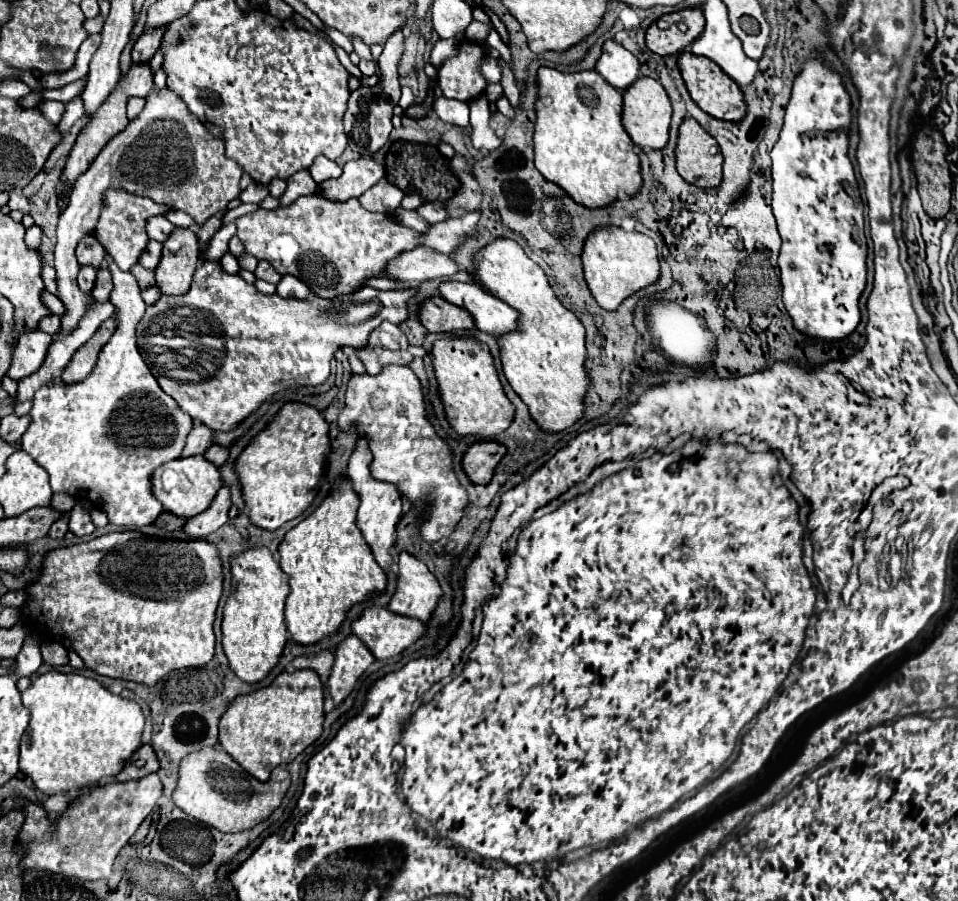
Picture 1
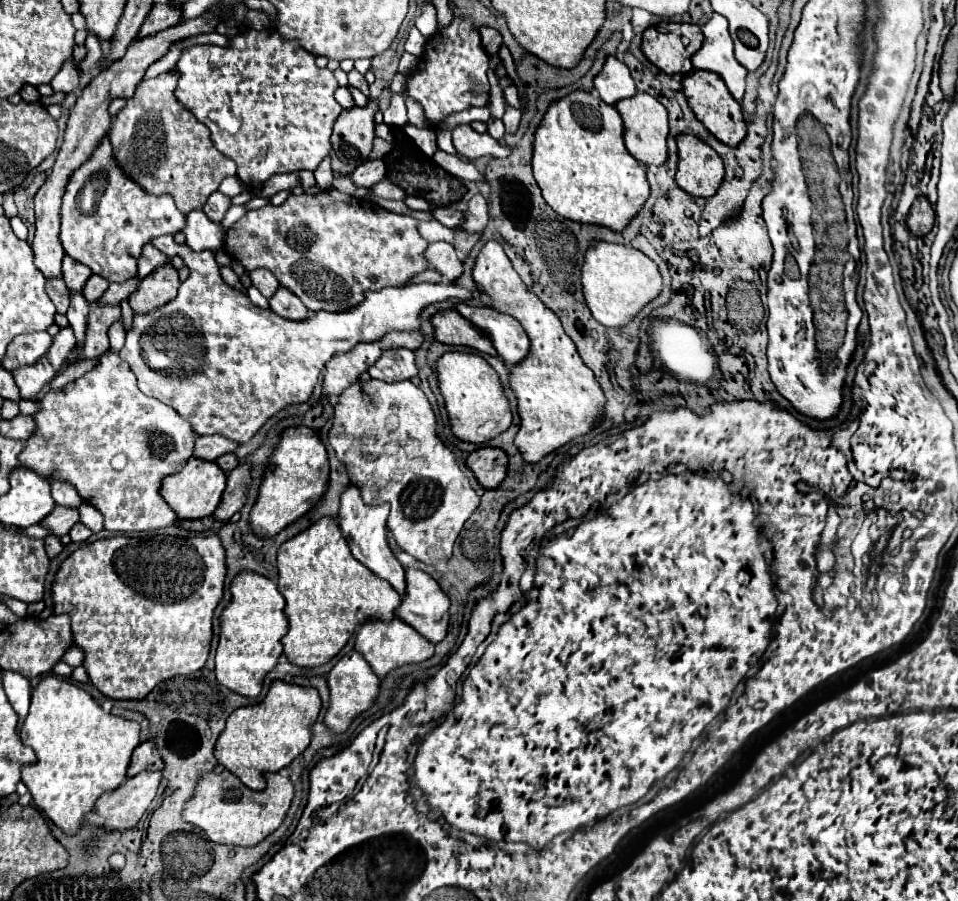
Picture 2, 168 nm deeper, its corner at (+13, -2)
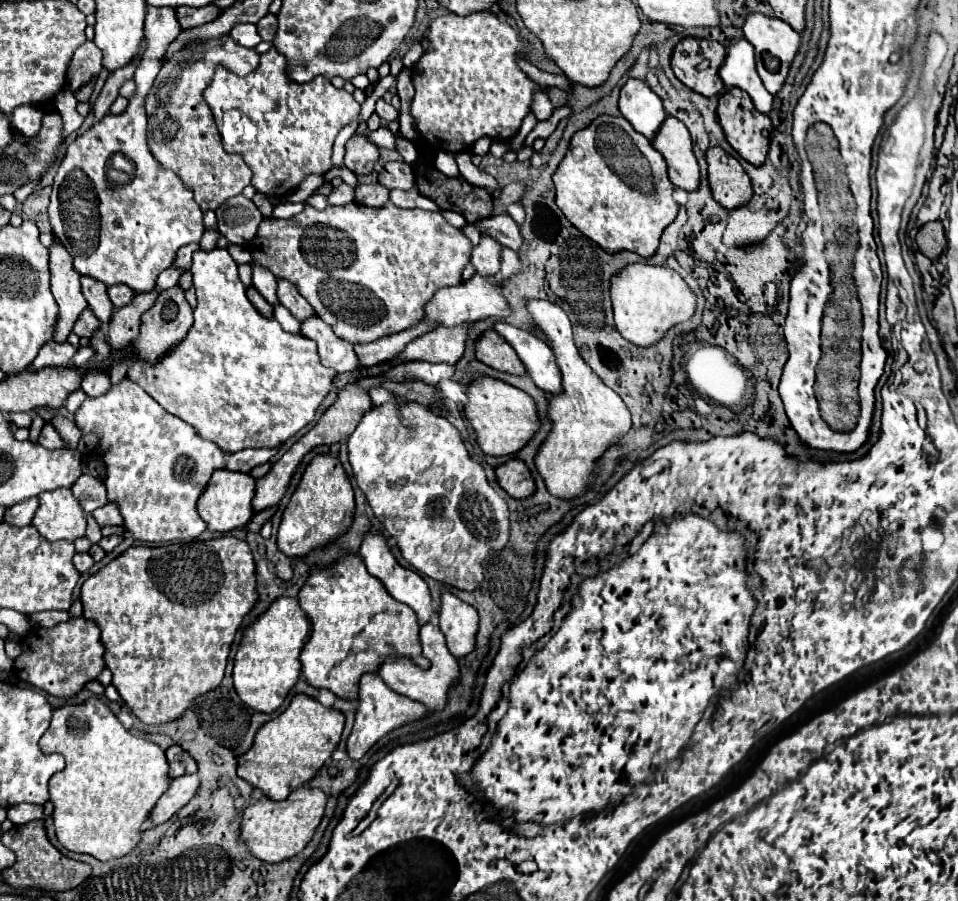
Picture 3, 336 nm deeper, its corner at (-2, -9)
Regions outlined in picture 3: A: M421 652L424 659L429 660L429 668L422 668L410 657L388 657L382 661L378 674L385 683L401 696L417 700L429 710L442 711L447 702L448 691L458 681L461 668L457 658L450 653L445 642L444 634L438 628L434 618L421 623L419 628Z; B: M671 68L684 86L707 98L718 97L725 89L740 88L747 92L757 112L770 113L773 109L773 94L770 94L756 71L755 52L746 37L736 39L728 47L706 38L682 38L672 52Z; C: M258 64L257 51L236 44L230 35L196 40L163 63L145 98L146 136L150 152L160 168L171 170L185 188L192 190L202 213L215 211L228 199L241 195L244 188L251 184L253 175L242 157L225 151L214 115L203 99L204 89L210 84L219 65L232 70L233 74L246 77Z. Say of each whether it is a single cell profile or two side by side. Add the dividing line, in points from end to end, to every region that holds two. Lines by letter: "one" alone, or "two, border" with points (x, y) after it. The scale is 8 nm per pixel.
A: one
B: two, border (727, 47), (723, 61), (717, 71), (717, 75), (725, 88)
C: one

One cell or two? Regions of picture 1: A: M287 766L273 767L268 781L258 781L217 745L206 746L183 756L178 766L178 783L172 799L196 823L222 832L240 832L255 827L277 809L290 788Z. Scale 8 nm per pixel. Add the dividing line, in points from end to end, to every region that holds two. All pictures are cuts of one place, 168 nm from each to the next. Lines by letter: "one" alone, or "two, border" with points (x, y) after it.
A: one

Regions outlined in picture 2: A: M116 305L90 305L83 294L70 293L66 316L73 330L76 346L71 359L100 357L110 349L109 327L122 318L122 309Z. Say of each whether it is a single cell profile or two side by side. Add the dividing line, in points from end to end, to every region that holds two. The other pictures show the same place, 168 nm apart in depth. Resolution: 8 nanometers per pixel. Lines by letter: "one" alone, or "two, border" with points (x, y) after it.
A: two, border (91, 305), (87, 314), (84, 341), (79, 347), (75, 347)

